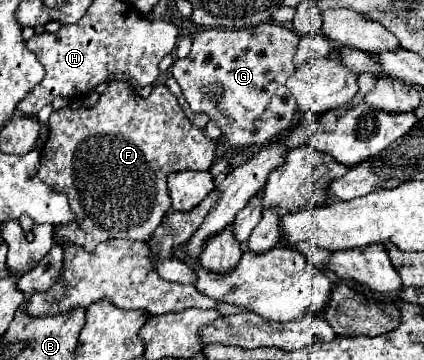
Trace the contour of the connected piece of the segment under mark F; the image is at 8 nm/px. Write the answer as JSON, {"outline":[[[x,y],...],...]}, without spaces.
{"outline":[[[112,81],[94,107],[80,107],[76,111],[64,107],[54,111],[50,117],[48,139],[40,149],[42,167],[38,177],[54,191],[64,193],[70,199],[70,209],[76,213],[77,219],[68,225],[54,226],[54,242],[72,241],[74,245],[84,245],[84,249],[92,251],[98,243],[116,237],[148,241],[164,215],[170,211],[166,177],[174,171],[208,171],[214,161],[214,151],[216,143],[204,137],[204,129],[192,127],[178,99],[166,85],[154,85],[150,97],[144,99],[130,95],[126,83]]]}

